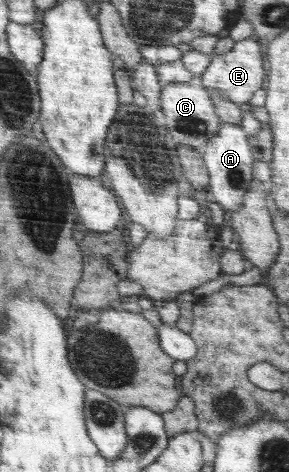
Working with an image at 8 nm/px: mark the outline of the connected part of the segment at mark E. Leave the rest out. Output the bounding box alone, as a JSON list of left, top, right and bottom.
[201,37,265,104]

